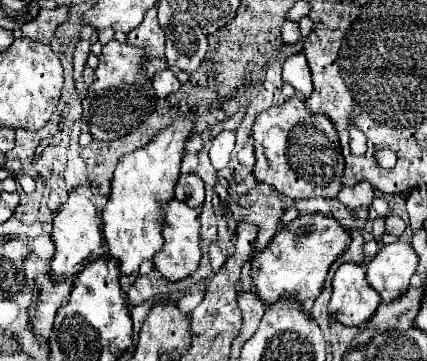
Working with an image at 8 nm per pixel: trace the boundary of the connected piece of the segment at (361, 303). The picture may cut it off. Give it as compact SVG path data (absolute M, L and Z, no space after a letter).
M345 262L333 276L333 294L329 302L329 316L345 326L361 326L373 318L381 298L365 280L365 268Z

